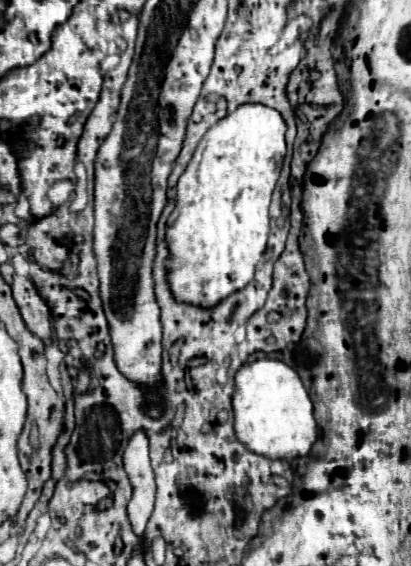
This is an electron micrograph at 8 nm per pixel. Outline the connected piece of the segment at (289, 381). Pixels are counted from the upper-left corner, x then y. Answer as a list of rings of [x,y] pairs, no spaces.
[[[258,359],[242,365],[236,373],[232,397],[234,431],[240,443],[252,453],[268,459],[296,459],[308,455],[318,439],[318,425],[312,415],[312,401],[297,371],[276,359]]]

